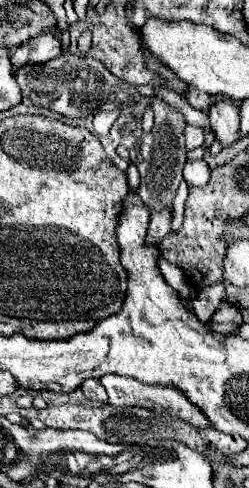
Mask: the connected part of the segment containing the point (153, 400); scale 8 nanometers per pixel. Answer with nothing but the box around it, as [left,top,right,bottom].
[100,376,210,428]

